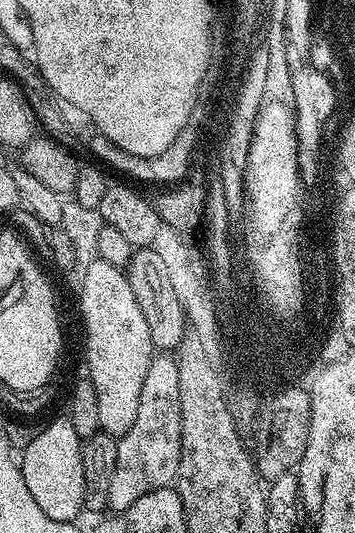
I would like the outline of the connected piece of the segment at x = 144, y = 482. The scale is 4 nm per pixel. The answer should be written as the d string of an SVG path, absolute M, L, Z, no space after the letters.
M152 354L145 385L141 385L141 401L137 401L137 417L129 433L118 436L118 441L117 465L107 498L107 507L115 513L129 509L137 497L175 482L181 457L181 388L177 385L177 361L172 354Z

